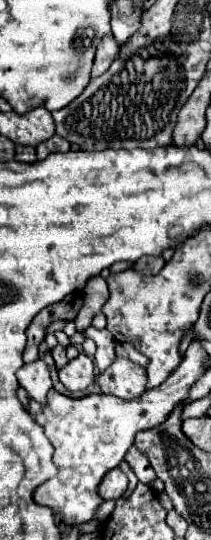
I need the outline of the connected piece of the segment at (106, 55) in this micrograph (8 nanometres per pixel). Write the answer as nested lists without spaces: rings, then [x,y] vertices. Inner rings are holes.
[[[113,35],[103,37],[103,41],[101,41],[99,47],[97,47],[95,63],[93,63],[93,69],[91,69],[91,79],[101,77],[101,75],[111,67],[111,63],[113,63],[115,57],[117,57],[117,53],[119,53],[119,45],[117,45],[117,41],[113,39]]]

